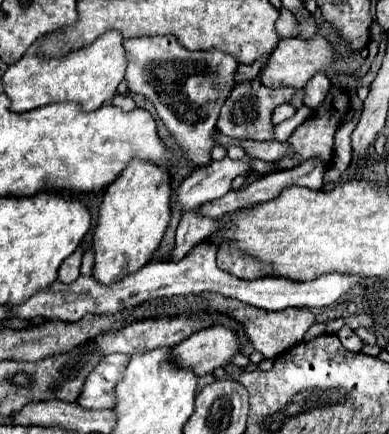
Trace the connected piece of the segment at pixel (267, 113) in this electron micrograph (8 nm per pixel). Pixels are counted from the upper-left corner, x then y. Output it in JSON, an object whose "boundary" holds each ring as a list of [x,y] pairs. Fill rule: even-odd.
{"boundary":[[[261,78],[241,82],[233,88],[231,96],[221,108],[221,116],[217,122],[217,130],[225,136],[231,136],[235,140],[257,140],[257,142],[271,142],[275,140],[275,124],[271,122],[271,114],[279,104],[285,104],[293,98],[295,88],[273,88],[263,86]]]}

